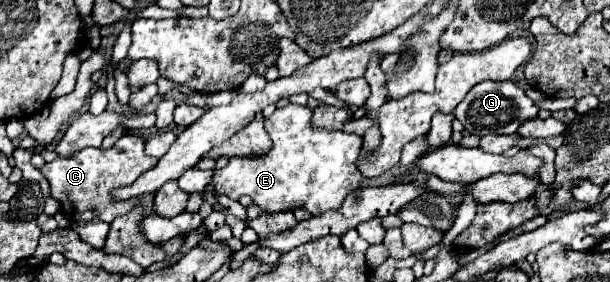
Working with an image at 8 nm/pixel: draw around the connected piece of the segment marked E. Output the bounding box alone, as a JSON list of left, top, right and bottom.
[212,104,364,216]

